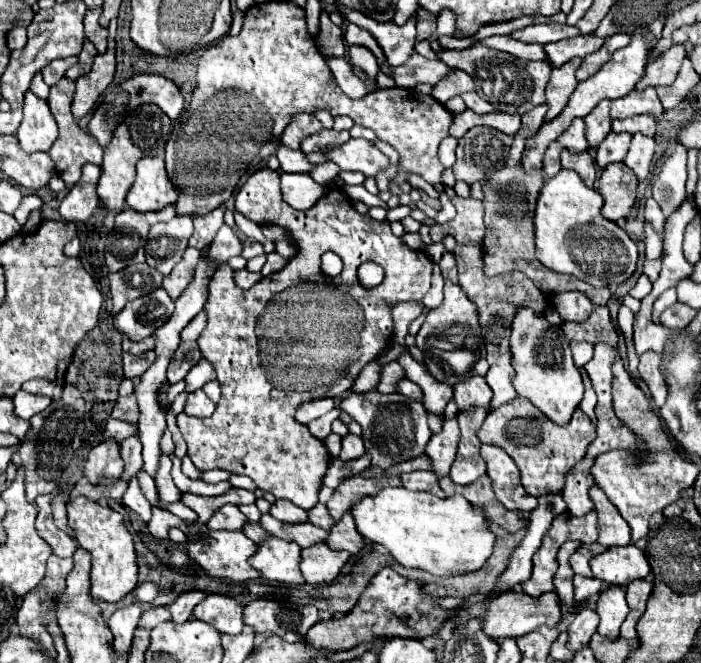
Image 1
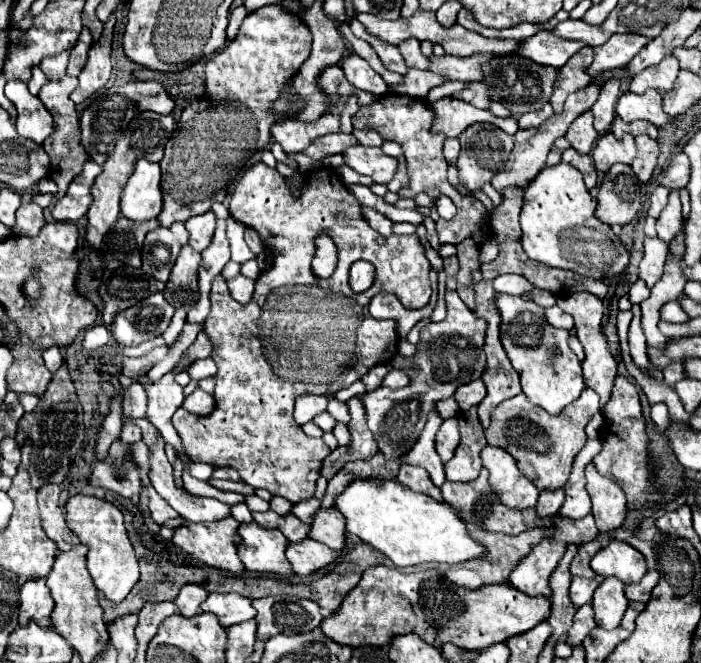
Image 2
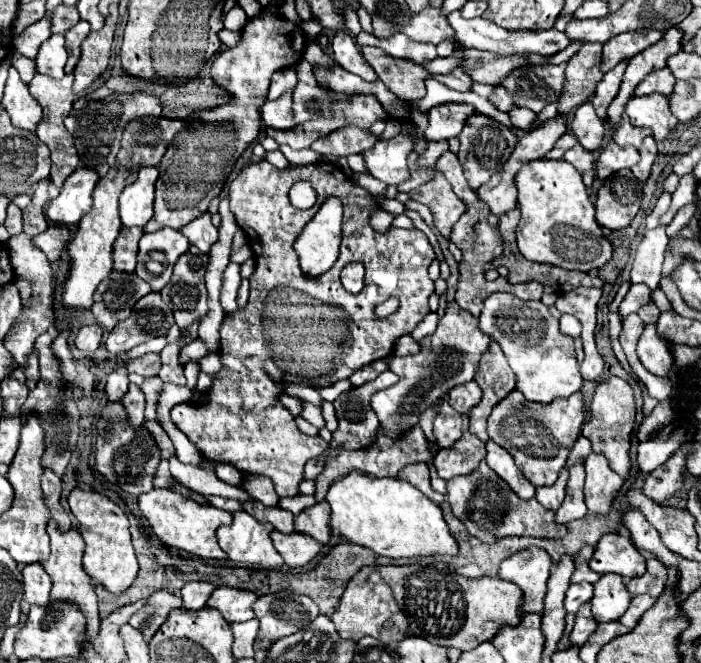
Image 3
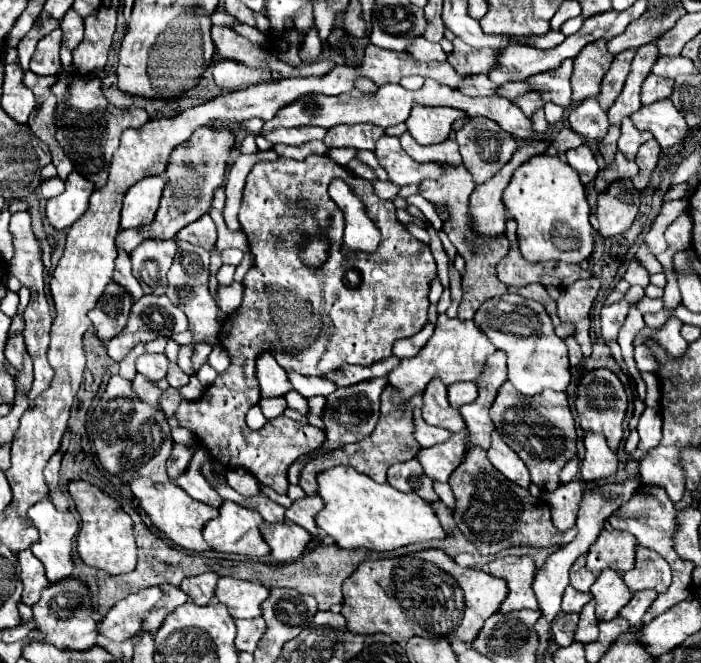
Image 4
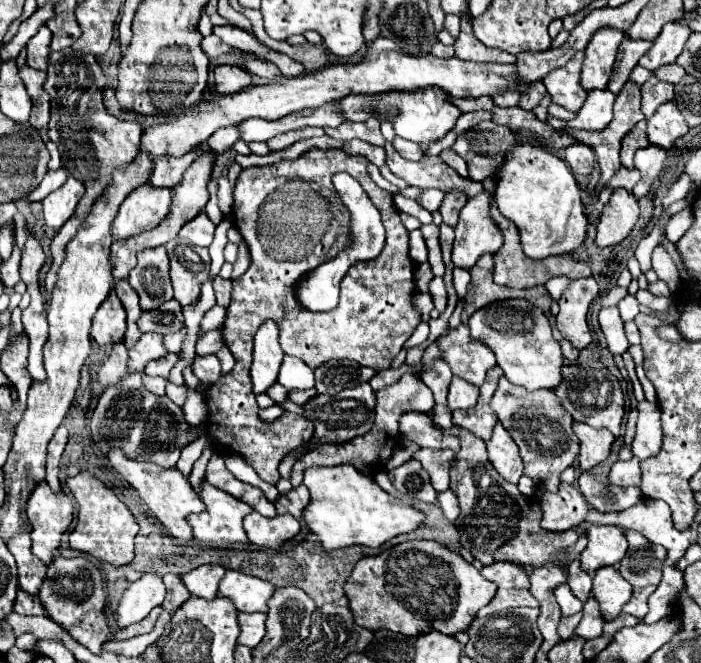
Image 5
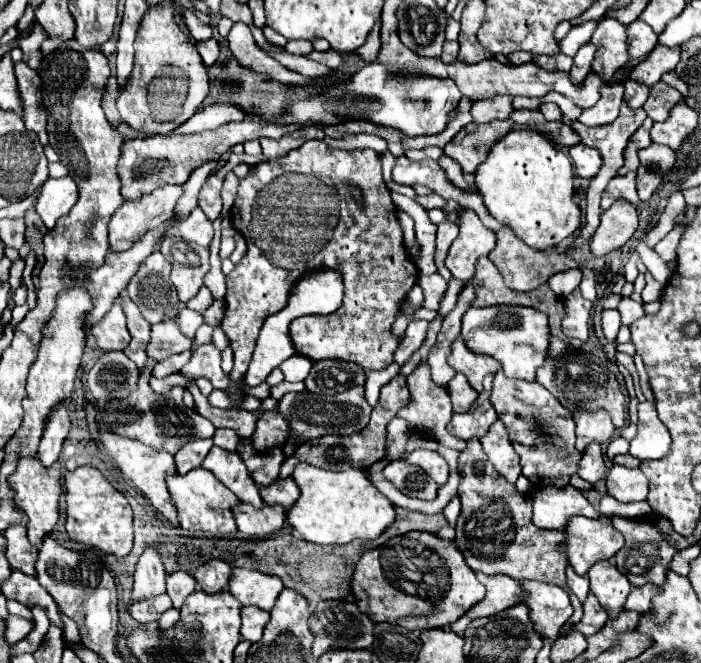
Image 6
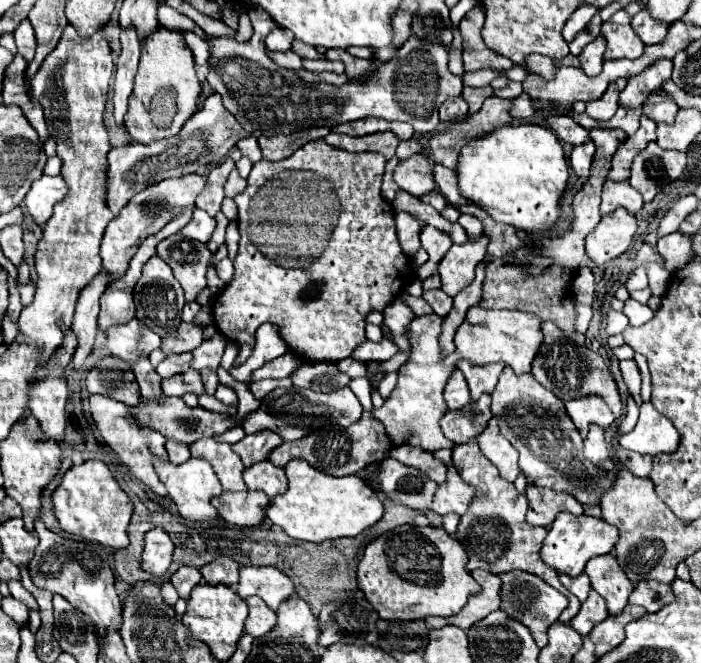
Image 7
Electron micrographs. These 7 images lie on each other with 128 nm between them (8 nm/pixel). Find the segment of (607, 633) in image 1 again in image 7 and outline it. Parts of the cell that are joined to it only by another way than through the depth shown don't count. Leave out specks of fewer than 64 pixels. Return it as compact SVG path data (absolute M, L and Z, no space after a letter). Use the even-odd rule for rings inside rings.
M604 554L588 560L586 574L590 576L592 588L606 600L608 612L612 616L620 614L628 604L628 596L632 594L634 584L616 564L616 558L612 554Z

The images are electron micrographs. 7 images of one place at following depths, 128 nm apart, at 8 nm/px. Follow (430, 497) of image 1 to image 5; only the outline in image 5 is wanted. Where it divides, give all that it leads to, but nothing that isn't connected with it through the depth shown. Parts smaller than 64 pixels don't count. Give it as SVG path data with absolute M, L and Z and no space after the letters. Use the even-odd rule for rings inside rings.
M328 466L308 468L304 472L304 486L310 490L312 502L304 510L304 522L314 536L320 538L322 548L336 550L346 546L368 546L380 548L394 536L408 534L424 524L426 514L406 504L400 498L384 492L370 476L360 474L356 468Z

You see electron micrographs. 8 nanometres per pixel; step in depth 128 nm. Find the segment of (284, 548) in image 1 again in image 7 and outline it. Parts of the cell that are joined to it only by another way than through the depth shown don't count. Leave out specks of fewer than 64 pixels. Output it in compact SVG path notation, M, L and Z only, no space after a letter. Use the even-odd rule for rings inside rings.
M194 458L194 460L188 460L186 464L180 464L180 466L176 466L172 462L156 460L156 472L158 472L160 480L164 482L164 486L168 488L168 496L172 498L172 502L178 508L178 514L184 520L188 520L188 522L214 522L220 518L218 510L210 504L210 500L220 496L222 486L218 482L218 476L214 474L212 466L206 460Z

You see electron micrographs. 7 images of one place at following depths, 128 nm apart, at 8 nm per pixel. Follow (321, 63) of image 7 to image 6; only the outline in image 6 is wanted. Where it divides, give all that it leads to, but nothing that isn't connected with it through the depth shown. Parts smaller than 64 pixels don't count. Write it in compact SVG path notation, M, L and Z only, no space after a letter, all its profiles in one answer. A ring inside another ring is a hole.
M264 52L264 54L278 60L284 68L298 72L298 74L304 74L304 76L310 76L310 78L320 78L320 76L328 74L326 66L322 66L306 56L296 56L296 54L288 54L288 52Z

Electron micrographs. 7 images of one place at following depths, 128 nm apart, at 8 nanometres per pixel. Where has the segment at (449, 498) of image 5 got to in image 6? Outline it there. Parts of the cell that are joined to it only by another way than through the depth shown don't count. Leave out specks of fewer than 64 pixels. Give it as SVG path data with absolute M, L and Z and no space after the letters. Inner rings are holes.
M454 496L454 498L450 500L450 504L446 504L446 508L444 508L444 516L446 516L446 520L448 520L450 526L456 526L458 514L460 514L460 500Z

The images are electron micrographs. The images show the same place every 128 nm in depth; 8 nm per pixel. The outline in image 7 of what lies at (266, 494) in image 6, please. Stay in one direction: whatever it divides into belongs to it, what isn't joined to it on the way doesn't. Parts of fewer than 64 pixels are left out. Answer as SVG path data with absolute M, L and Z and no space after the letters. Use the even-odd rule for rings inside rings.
M258 462L252 468L244 470L244 482L250 490L262 490L270 498L276 498L286 492L288 480L282 468L276 468L272 462Z

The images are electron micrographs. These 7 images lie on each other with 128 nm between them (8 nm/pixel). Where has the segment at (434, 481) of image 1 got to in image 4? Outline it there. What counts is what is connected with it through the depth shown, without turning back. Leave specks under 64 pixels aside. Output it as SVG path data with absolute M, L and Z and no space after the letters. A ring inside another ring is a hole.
M408 460L394 464L388 470L388 484L400 488L402 492L416 492L426 502L436 502L438 496L432 490L432 480L424 474L418 460Z

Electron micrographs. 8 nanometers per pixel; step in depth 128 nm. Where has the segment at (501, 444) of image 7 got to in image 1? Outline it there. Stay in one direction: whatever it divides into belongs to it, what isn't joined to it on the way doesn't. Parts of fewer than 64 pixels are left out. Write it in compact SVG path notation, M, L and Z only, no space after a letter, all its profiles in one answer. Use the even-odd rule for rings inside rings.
M482 444L482 458L486 460L496 498L506 506L506 510L532 512L538 506L538 500L526 494L514 460L502 448Z

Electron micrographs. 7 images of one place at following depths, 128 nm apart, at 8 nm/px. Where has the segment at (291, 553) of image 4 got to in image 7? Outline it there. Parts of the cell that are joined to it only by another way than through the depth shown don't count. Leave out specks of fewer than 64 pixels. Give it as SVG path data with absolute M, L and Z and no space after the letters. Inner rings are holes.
M222 492L216 500L216 510L220 516L234 526L260 526L264 520L264 510L270 506L270 498L264 492Z

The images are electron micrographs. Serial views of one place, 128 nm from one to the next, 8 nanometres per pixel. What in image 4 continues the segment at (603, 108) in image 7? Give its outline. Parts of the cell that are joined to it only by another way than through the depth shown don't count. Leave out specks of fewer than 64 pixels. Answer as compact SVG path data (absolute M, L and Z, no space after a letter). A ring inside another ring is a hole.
M584 100L584 104L578 104L570 110L568 116L570 128L578 132L588 144L600 142L608 132L608 116L600 108L598 100ZM538 108L538 110L530 116L530 122L532 122L534 132L538 132L538 134L544 134L546 128L548 128L548 122L546 122L546 118L544 118L544 110L542 110L542 108Z

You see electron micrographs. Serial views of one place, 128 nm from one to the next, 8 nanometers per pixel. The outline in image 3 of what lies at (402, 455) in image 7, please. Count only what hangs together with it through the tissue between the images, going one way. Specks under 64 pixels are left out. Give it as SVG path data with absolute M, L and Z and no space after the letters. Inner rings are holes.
M466 426L466 433L463 433L460 440L448 448L448 450L438 450L438 454L436 454L434 460L436 460L436 470L438 470L438 474L440 474L444 480L450 480L450 478L454 478L454 476L466 476L466 474L474 472L474 470L478 468L478 464L480 464L482 458L484 458L484 442L482 442L478 436L470 434L470 432L468 432L468 426Z

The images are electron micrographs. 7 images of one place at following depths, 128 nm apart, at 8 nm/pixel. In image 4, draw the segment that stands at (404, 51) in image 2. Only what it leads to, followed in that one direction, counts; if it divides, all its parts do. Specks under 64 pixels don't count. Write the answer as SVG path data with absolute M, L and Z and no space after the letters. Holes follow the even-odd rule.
M456 40L454 50L446 58L446 62L452 64L458 74L488 74L494 66L494 60L494 50L476 50L462 40Z

